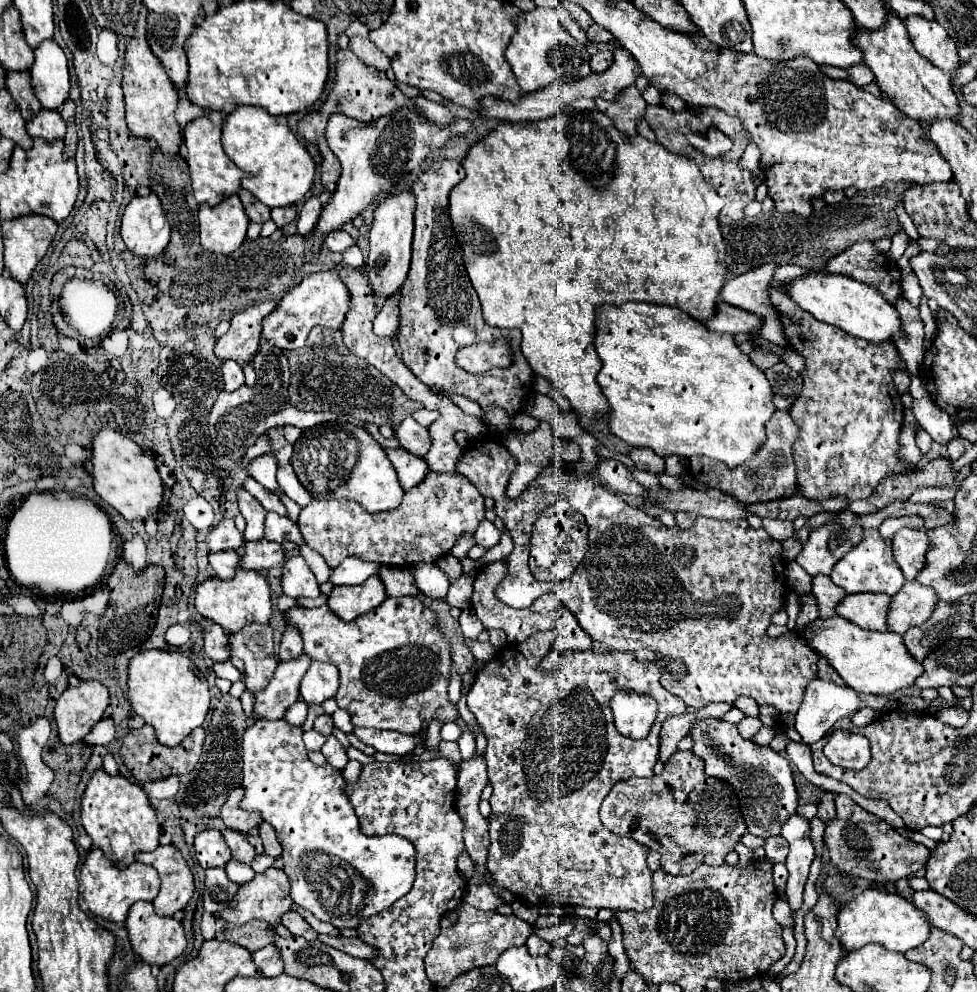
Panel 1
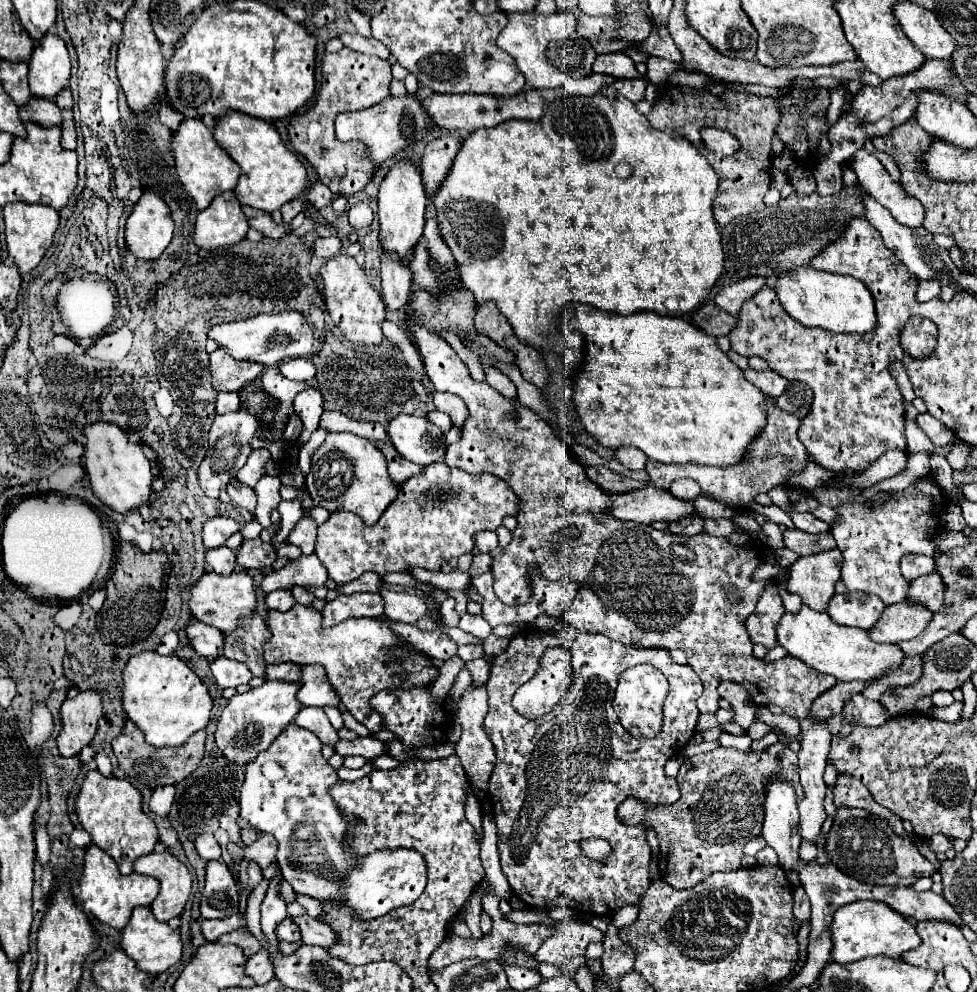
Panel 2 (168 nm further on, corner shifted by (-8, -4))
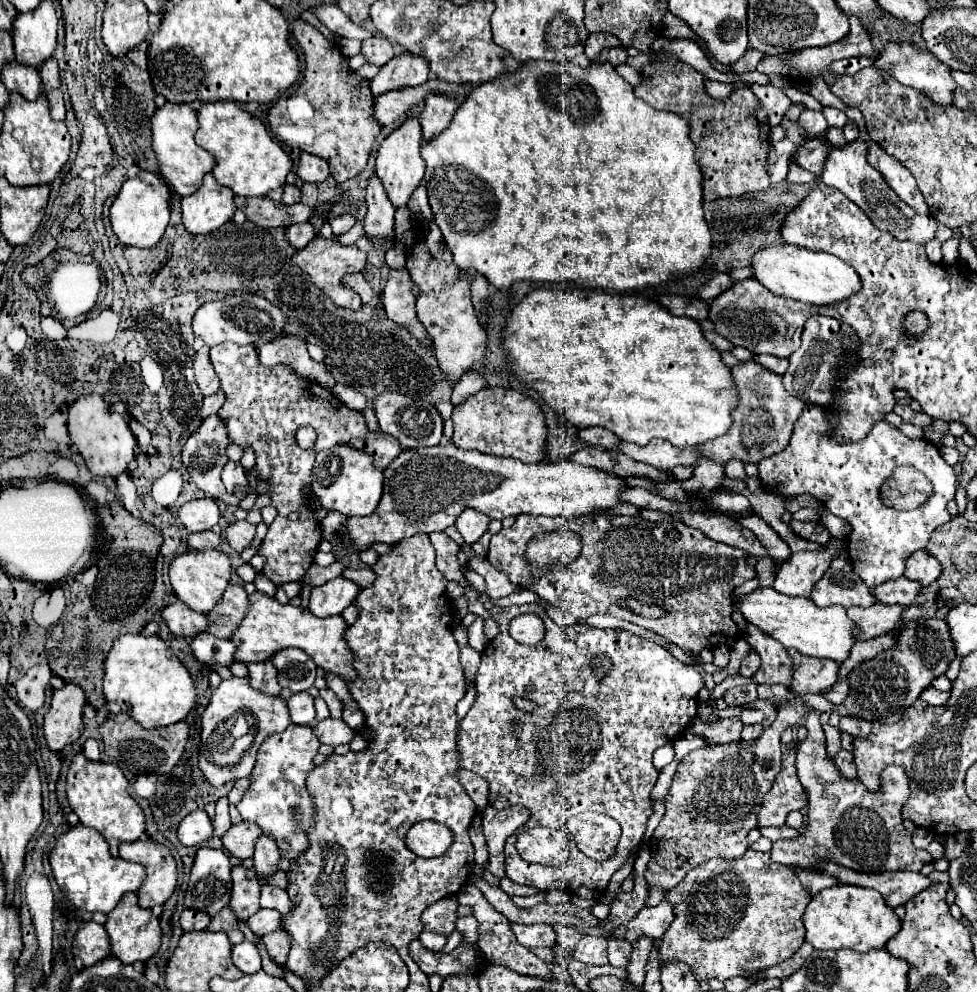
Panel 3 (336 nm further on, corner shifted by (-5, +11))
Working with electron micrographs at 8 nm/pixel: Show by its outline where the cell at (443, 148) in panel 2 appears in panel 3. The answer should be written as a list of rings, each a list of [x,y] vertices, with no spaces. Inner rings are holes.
[[[429,93],[425,97],[425,109],[419,117],[423,127],[423,139],[431,141],[437,133],[447,129],[457,107],[459,107],[459,101],[455,97],[447,93]]]

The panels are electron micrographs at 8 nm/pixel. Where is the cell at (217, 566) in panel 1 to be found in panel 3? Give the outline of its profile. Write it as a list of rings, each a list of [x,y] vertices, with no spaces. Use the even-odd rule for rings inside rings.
[[[201,531],[201,533],[191,533],[187,537],[187,543],[191,549],[217,549],[221,543],[221,535],[213,531]]]

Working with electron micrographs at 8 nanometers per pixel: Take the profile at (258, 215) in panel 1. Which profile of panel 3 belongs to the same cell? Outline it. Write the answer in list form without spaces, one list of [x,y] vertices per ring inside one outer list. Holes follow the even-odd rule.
[[[235,197],[235,205],[247,215],[247,221],[261,227],[289,227],[293,223],[303,223],[319,212],[318,208],[305,203],[295,203],[289,207],[269,197]]]

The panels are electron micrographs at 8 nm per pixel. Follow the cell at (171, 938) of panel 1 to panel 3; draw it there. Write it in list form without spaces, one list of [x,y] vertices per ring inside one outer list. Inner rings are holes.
[[[125,893],[125,897],[121,897],[117,907],[107,913],[105,931],[109,935],[111,953],[117,959],[121,959],[125,965],[133,965],[137,961],[145,963],[149,957],[153,957],[157,953],[157,949],[161,945],[159,919],[149,909],[141,909],[137,905],[137,895],[135,893]]]

